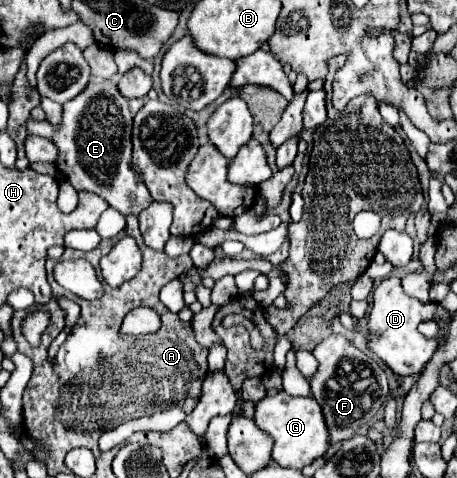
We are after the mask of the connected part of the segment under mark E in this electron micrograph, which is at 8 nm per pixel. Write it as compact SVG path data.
M100 80L100 82L88 82L88 86L70 102L62 106L62 122L60 126L52 126L50 122L36 122L28 120L28 132L38 134L42 138L48 138L58 148L56 168L58 172L76 188L76 190L88 190L102 196L112 208L116 208L122 216L134 214L138 216L144 208L152 204L152 196L140 176L136 176L132 168L132 118L134 114L128 108L128 98L124 98L112 80Z

